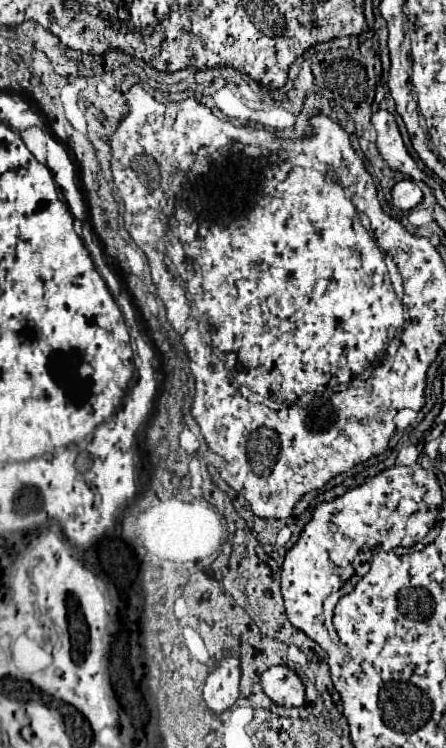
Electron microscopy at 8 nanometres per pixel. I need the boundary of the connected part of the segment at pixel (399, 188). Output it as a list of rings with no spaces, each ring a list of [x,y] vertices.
[[[402,180],[392,188],[392,202],[400,210],[412,210],[414,206],[418,206],[422,202],[422,198],[424,198],[422,190],[412,180]]]

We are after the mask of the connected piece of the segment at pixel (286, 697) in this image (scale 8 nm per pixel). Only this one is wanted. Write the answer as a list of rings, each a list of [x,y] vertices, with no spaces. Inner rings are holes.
[[[272,666],[260,676],[264,692],[282,706],[302,706],[304,704],[304,684],[286,666]]]

